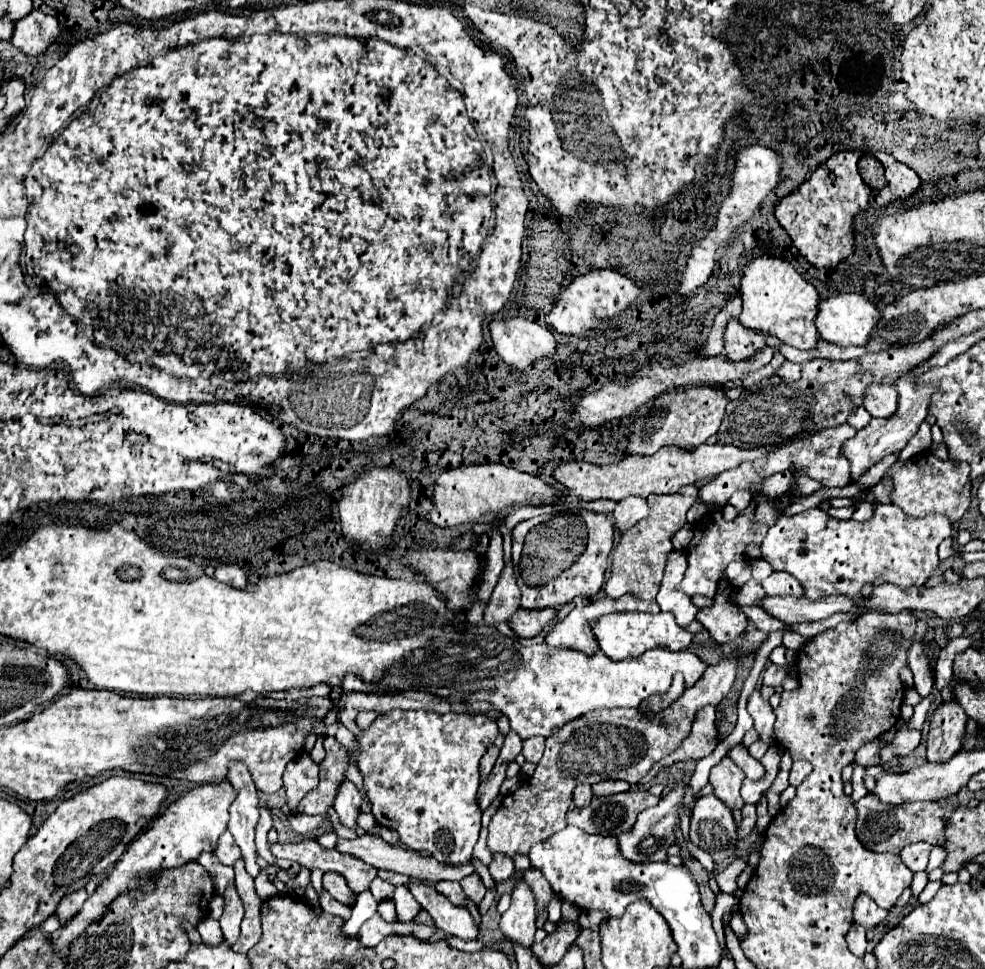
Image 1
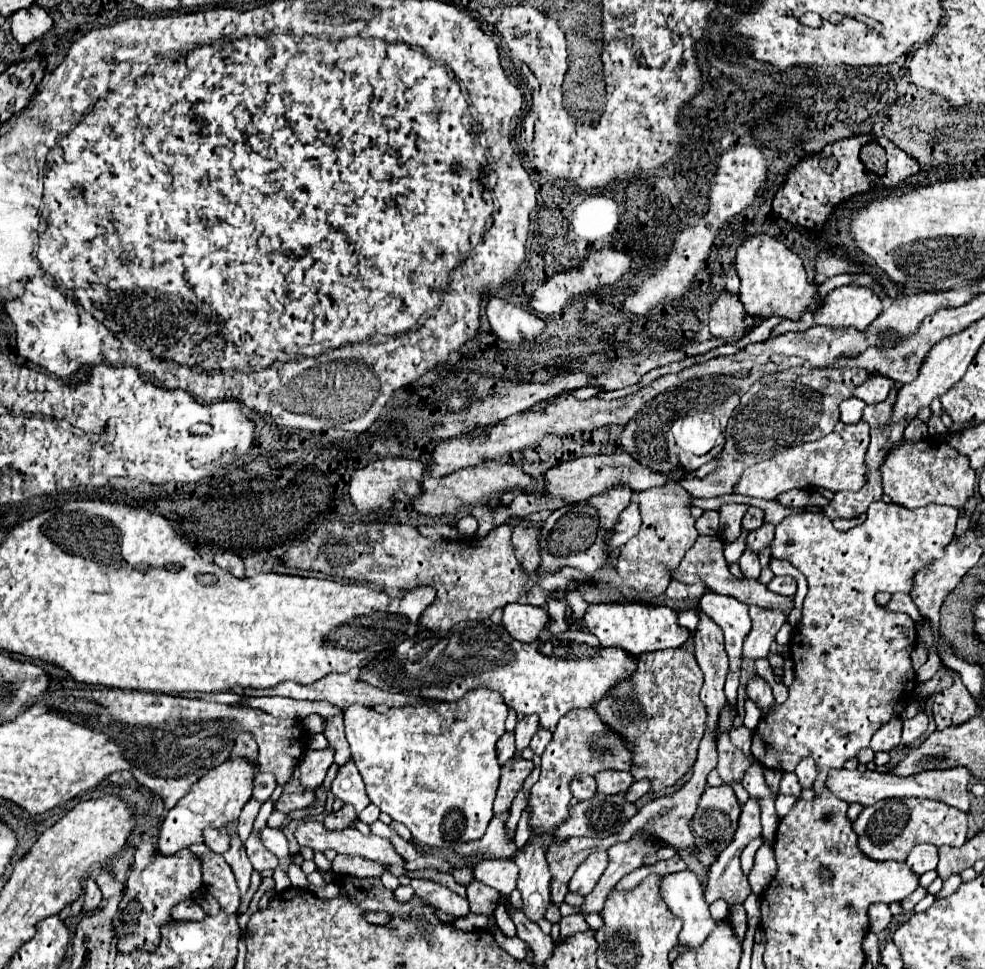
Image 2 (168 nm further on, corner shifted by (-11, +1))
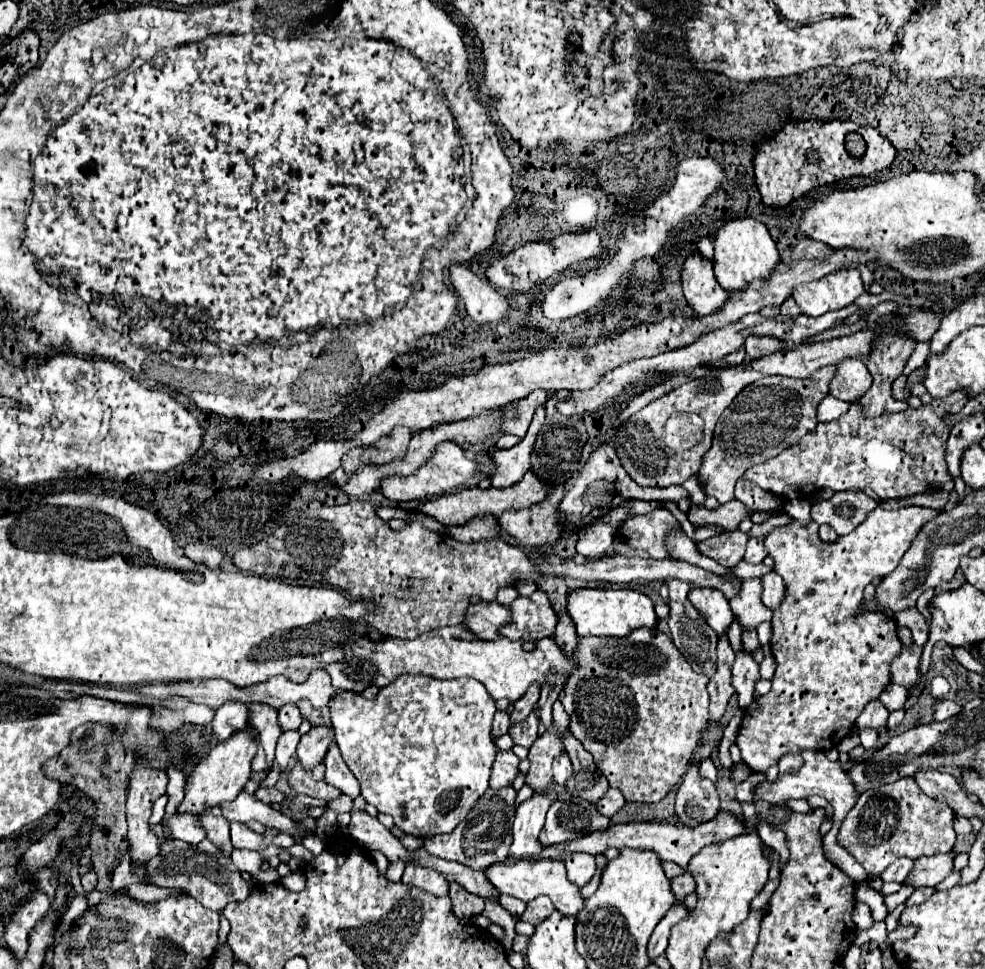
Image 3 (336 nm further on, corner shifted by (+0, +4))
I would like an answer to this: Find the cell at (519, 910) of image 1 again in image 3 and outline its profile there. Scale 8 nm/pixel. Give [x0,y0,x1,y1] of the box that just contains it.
[510,792,552,856]

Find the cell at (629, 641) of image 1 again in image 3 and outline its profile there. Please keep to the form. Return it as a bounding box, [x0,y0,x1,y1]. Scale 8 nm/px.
[568,588,656,636]

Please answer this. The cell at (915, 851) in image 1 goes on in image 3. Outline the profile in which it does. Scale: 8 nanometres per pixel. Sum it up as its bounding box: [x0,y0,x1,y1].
[882,858,914,882]

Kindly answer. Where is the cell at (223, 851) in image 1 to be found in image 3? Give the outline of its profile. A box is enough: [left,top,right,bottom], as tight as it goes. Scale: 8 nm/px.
[164,814,204,844]

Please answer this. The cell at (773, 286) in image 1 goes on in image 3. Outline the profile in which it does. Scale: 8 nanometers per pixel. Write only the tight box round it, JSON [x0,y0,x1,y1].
[714,218,778,292]

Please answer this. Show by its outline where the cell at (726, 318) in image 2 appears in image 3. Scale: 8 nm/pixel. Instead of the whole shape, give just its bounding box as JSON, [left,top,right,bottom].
[680,252,728,316]

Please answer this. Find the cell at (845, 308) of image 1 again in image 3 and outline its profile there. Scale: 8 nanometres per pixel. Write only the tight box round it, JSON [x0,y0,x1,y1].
[792,268,864,316]

